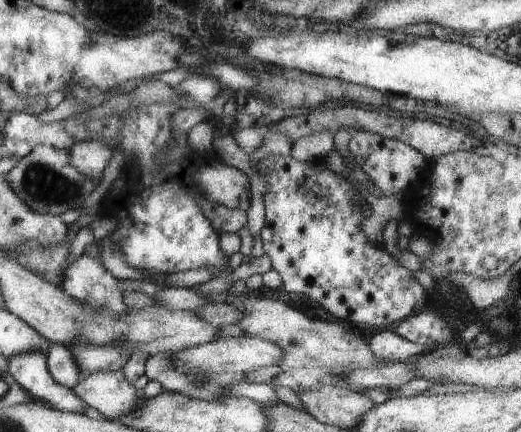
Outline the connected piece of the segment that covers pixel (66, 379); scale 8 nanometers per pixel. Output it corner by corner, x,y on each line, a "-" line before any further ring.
50,343
45,358
48,371
58,385
72,389
76,383
80,383
80,373
69,348

